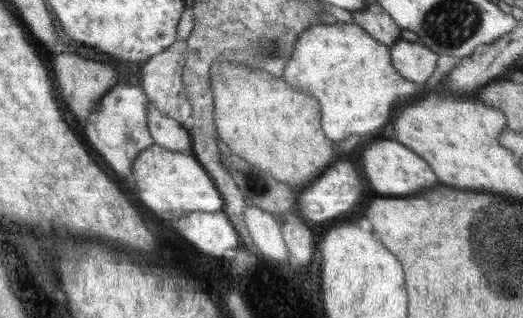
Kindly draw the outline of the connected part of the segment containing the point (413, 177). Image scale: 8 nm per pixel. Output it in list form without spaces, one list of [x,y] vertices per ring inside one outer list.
[[[374,140],[366,144],[358,156],[358,164],[365,172],[368,184],[372,184],[372,190],[382,196],[410,196],[438,184],[432,168],[396,140]]]

